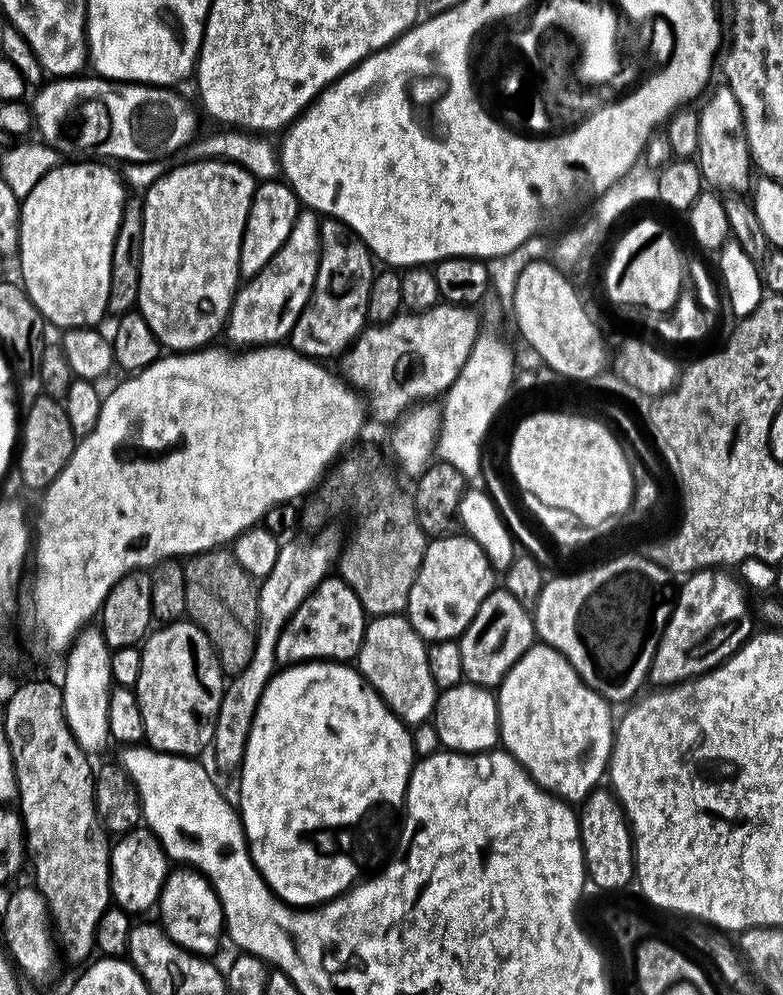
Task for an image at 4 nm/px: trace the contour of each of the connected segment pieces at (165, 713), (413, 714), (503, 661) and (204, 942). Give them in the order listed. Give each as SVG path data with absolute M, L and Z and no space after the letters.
M181 618L175 622L165 623L157 627L155 630L149 631L146 639L143 641L140 648L140 673L136 679L134 685L134 691L136 693L136 700L140 703L140 709L142 710L142 720L144 722L144 740L147 747L154 749L155 752L169 752L171 756L187 756L189 758L199 757L199 752L209 747L212 742L212 735L216 729L216 719L218 718L218 710L220 709L220 703L224 697L224 690L226 687L226 676L224 680L224 672L220 669L220 660L216 657L216 652L212 649L214 646L214 640L209 637L205 632L198 627L198 625L192 623L187 618Z
M403 615L377 616L367 621L358 657L358 671L383 698L395 716L408 726L419 726L436 710L436 676L432 673L429 645Z
M493 590L482 602L482 606L478 606L478 614L474 614L470 626L466 626L464 633L458 637L460 668L464 671L463 679L467 683L478 684L482 688L495 689L500 681L504 679L504 675L514 666L514 662L518 662L518 658L522 658L522 654L526 654L526 650L531 648L533 643L533 613L522 601L514 598L514 594L510 594L506 590Z
M172 870L169 871L167 878L164 880L164 888L160 891L160 898L158 901L158 913L160 912L160 917L158 917L159 923L164 929L164 933L167 934L169 940L173 940L179 948L184 948L188 952L194 952L197 954L212 954L216 947L220 944L220 936L222 940L222 933L225 931L224 927L224 915L222 914L222 906L220 905L220 900L216 896L216 891L212 889L211 884L209 884L205 876L201 876L199 872L195 870Z

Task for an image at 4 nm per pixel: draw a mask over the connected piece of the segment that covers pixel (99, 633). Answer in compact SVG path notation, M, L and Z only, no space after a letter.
M85 627L68 650L66 672L62 679L64 713L75 740L85 753L95 756L110 742L109 707L114 687L114 656L101 627Z

